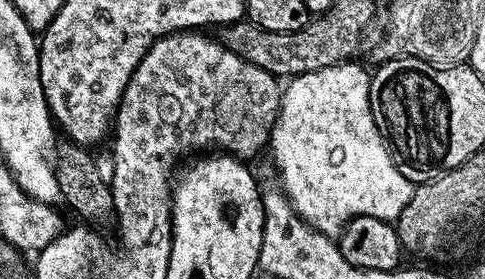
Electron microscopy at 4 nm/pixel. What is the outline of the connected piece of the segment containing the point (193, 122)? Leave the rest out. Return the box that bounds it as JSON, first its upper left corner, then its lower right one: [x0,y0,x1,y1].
[108,31,283,257]

